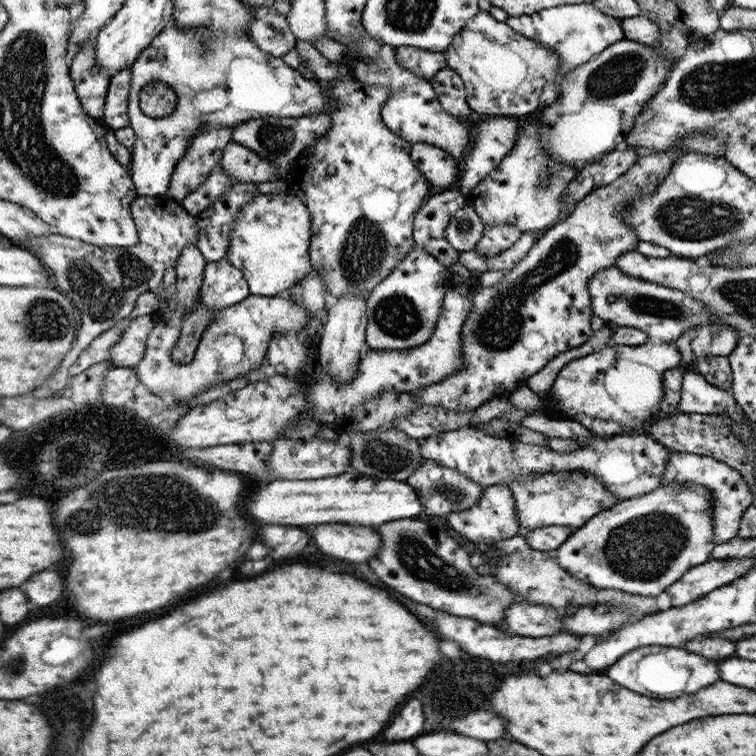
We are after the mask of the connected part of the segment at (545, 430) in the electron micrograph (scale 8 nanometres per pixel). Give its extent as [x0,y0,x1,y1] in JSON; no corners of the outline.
[521,414,592,445]

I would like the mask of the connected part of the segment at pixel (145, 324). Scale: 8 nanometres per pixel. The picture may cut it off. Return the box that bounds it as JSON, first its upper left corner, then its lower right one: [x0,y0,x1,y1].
[110,318,154,367]

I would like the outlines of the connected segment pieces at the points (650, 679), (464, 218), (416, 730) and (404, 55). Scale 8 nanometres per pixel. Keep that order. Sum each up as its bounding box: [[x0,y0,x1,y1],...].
[[606,646,720,698],[445,205,485,252],[384,698,424,742],[394,46,447,80]]

